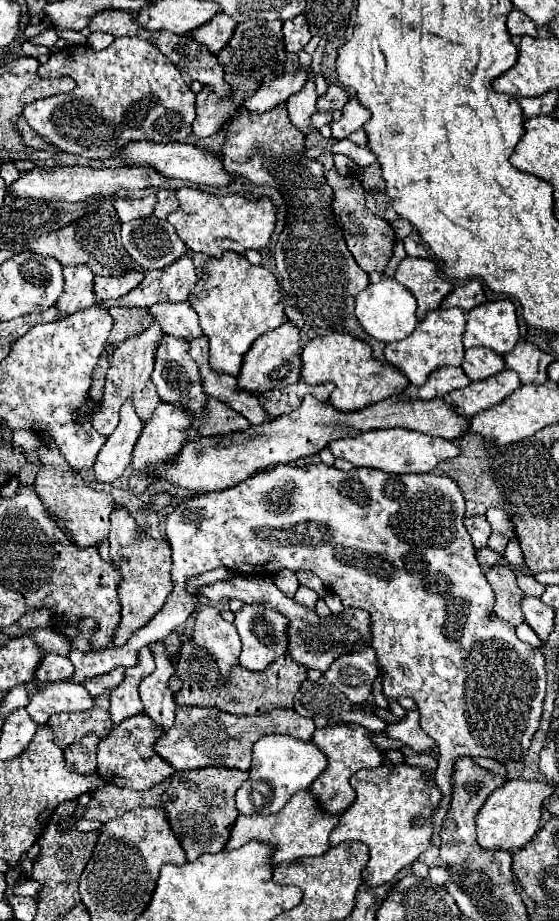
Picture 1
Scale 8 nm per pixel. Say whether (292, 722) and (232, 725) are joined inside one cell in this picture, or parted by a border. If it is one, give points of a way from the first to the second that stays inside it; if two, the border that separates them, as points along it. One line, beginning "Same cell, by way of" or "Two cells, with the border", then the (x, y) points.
Same cell, by way of (261, 723)

